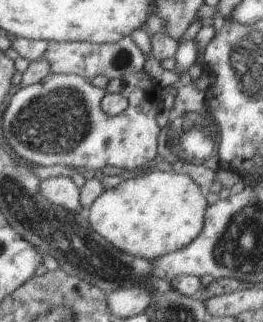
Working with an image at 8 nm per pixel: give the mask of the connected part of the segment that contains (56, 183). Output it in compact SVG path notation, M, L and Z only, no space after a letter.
M66 175L54 176L41 181L40 190L49 202L64 207L65 210L84 211L80 202L80 188Z

